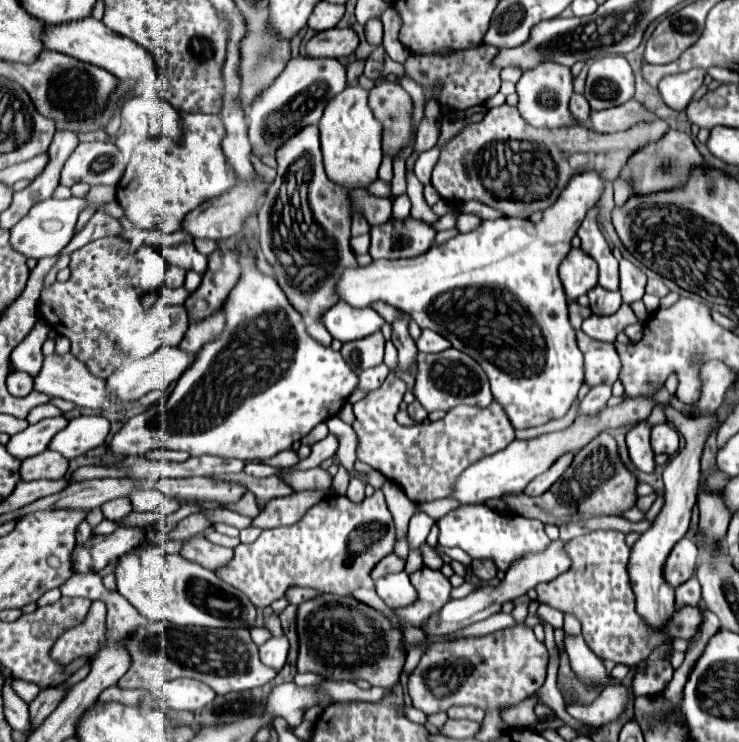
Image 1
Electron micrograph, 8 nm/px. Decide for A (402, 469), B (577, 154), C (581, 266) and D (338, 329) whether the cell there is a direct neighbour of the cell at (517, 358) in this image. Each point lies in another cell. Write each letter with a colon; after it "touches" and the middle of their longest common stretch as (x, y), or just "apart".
A: touches (506, 413)
B: touches (562, 190)
C: touches (559, 275)
D: touches (354, 305)

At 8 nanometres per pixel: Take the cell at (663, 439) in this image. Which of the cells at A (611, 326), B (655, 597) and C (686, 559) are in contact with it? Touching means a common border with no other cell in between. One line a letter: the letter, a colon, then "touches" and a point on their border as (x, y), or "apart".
A: apart
B: touches (673, 426)
C: apart

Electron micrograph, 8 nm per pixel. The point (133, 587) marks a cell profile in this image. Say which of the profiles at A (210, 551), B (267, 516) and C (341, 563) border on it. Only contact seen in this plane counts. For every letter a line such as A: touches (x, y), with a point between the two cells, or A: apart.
A: touches (196, 563)
B: apart
C: touches (236, 588)

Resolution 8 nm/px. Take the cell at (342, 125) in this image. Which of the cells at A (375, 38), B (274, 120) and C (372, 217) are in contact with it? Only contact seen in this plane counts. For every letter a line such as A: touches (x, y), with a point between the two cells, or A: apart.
A: apart
B: touches (329, 100)
C: touches (359, 187)

